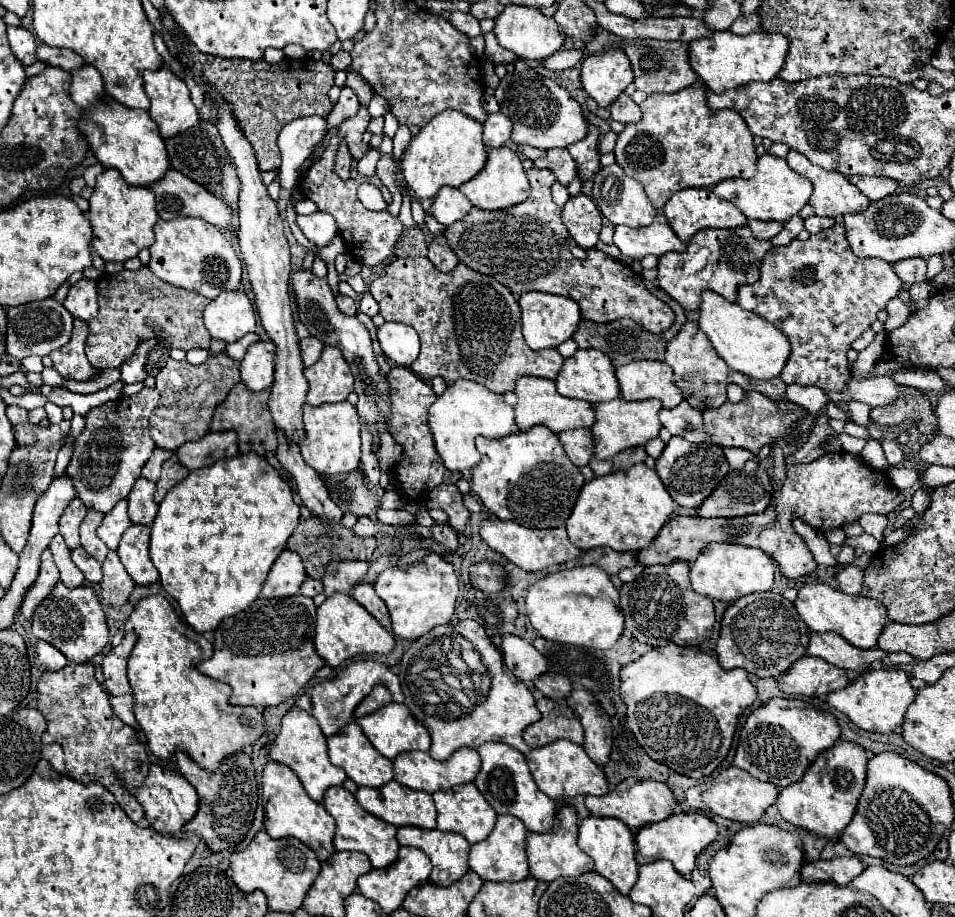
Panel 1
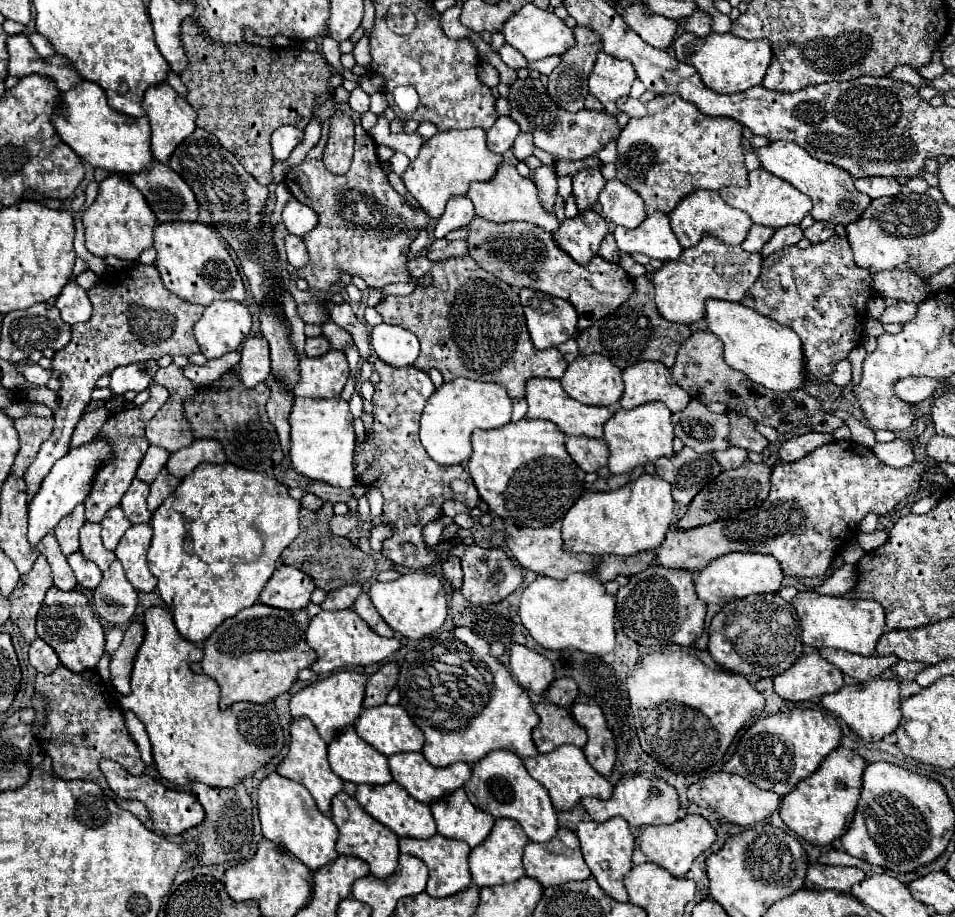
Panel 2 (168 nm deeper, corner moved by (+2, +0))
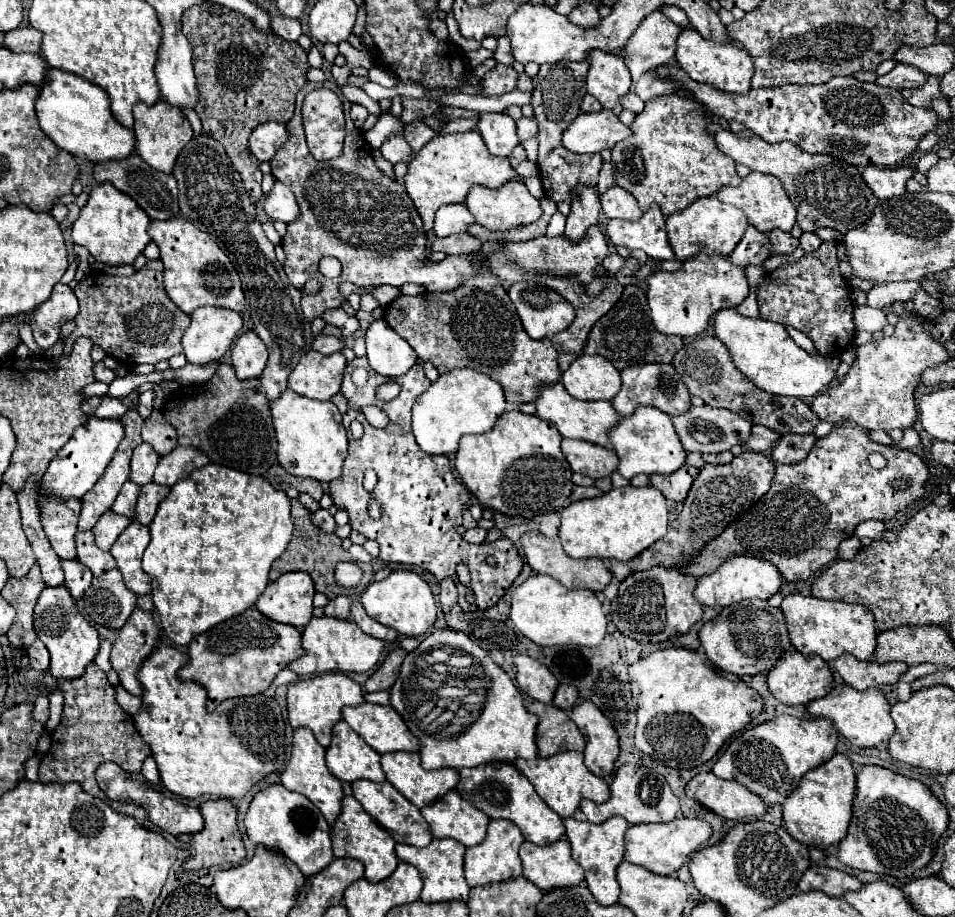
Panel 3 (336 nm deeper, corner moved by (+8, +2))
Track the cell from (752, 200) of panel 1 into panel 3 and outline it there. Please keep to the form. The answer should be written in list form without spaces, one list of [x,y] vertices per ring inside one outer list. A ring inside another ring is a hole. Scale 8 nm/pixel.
[[[750,172],[746,178],[742,178],[742,182],[736,188],[720,188],[716,192],[716,198],[742,208],[744,214],[748,216],[748,222],[762,232],[770,232],[774,228],[790,232],[792,226],[796,224],[796,208],[790,204],[782,184],[778,182],[778,178],[762,172]]]

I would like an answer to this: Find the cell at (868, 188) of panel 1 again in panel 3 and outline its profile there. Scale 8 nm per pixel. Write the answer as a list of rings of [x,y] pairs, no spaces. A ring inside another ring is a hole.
[[[866,166],[862,178],[872,188],[880,200],[902,196],[906,192],[906,180],[914,174],[916,166],[896,166],[896,168],[878,168]]]

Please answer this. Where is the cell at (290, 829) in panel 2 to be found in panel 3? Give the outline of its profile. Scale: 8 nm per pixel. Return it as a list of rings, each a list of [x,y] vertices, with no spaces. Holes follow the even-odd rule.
[[[282,784],[268,786],[254,796],[244,824],[248,838],[256,846],[266,846],[284,854],[300,868],[304,876],[322,872],[334,860],[330,844],[330,824],[324,820],[322,812],[306,796],[286,790]]]

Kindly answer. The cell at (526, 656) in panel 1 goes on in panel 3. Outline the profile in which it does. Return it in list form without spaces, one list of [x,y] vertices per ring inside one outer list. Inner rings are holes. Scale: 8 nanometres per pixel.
[[[516,656],[514,666],[518,688],[532,696],[534,700],[550,704],[558,688],[558,680],[552,676],[552,672],[530,656]]]

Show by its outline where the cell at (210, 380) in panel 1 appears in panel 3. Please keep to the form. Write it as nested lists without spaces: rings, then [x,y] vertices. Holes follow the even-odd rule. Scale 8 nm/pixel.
[[[154,410],[150,414],[150,418],[144,422],[144,426],[142,426],[142,438],[160,456],[170,454],[170,450],[174,450],[174,446],[176,446],[176,430],[174,430],[174,426],[170,426],[164,420],[164,416],[158,410]]]

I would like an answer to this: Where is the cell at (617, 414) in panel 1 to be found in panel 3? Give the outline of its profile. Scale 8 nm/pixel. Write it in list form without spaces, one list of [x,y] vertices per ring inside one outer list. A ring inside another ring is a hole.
[[[640,406],[636,414],[622,418],[610,432],[610,440],[620,458],[618,472],[628,480],[636,474],[672,474],[686,462],[686,450],[674,430],[672,418],[652,406]]]

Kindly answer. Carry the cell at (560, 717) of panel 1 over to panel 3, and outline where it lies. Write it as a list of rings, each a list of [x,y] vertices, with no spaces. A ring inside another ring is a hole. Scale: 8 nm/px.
[[[532,702],[528,706],[528,712],[536,714],[540,718],[536,742],[538,742],[538,756],[550,758],[558,752],[576,750],[584,752],[584,736],[580,734],[578,726],[570,720],[566,710],[560,710],[552,704]]]

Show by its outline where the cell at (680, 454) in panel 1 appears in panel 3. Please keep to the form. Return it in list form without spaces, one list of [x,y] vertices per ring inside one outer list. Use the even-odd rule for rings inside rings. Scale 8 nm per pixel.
[[[682,466],[682,470],[676,470],[670,476],[652,474],[650,484],[656,490],[660,490],[666,498],[676,500],[676,502],[684,502],[684,498],[688,496],[688,490],[690,490],[696,474],[698,474],[698,470],[694,466]]]

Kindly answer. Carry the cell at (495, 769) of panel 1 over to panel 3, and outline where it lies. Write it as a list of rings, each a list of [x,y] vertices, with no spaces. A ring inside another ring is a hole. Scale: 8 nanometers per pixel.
[[[492,762],[486,766],[474,766],[474,770],[460,770],[460,782],[456,786],[458,794],[468,802],[474,802],[490,818],[506,818],[514,822],[526,840],[538,846],[554,844],[564,836],[562,818],[542,802],[528,778],[514,766],[506,762]]]

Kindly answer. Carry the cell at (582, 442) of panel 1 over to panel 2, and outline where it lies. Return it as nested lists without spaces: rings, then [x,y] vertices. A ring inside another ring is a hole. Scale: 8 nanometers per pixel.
[[[568,436],[566,450],[584,472],[596,472],[600,466],[606,466],[608,460],[608,446],[602,438]]]

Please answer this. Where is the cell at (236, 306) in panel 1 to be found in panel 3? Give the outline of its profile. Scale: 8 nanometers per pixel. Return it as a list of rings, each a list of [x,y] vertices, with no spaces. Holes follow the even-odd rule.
[[[202,306],[190,318],[192,322],[182,336],[184,356],[200,366],[218,362],[242,330],[242,318],[232,310]]]

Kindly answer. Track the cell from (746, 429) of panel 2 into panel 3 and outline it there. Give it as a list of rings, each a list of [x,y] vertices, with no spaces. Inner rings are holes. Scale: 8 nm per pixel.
[[[756,424],[756,426],[752,426],[750,440],[744,444],[744,448],[752,450],[752,452],[766,452],[766,450],[774,448],[778,438],[780,438],[780,434],[776,430],[770,430],[762,424]]]

